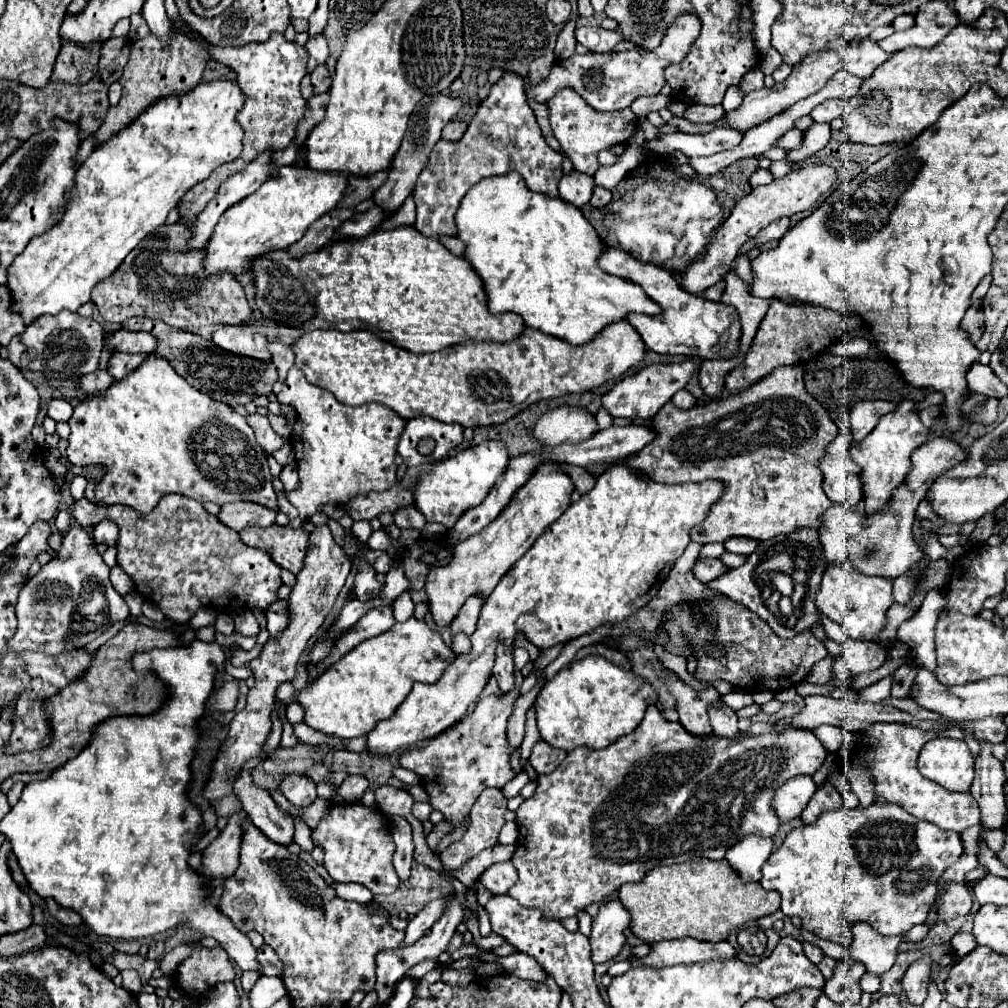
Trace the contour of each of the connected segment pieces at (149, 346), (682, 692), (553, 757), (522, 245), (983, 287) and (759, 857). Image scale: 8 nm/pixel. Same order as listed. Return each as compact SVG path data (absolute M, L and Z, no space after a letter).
M124 329L112 331L108 335L108 339L104 341L98 369L106 369L106 361L110 357L110 353L114 353L114 349L118 349L122 353L152 353L156 349L156 341L150 333L144 333L144 331L140 331L140 333L130 333Z
M666 671L668 675L668 687L672 695L678 701L678 715L680 715L680 725L696 737L706 737L712 733L712 727L708 723L708 707L710 703L718 701L720 693L718 691L694 691L690 685L680 681L672 671Z
M538 741L534 747L532 747L532 755L530 755L530 765L534 767L534 771L538 775L548 775L552 773L560 763L562 759L566 757L566 751L562 749L554 749L550 745L546 745L546 741Z
M514 171L498 177L486 177L476 183L456 211L456 225L458 237L466 243L464 257L482 277L488 307L494 315L516 313L524 319L526 327L558 337L570 345L584 345L602 333L604 327L626 319L630 313L658 315L662 311L660 305L654 303L638 285L612 277L598 267L598 257L604 251L604 243L582 211L562 199L532 193Z
M988 273L988 275L980 281L980 285L976 287L976 291L974 291L974 295L972 295L972 305L978 305L978 303L982 301L982 297L986 295L986 291L988 291L988 287L990 287L990 281L992 281L992 275Z
M750 835L742 837L738 845L732 845L726 851L724 859L730 863L730 867L738 873L742 881L760 881L760 869L770 857L772 847L774 847L772 837Z

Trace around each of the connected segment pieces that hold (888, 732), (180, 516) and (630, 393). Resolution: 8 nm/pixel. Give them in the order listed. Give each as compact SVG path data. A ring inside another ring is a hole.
M878 722L868 729L856 731L856 743L864 745L864 755L856 755L854 761L864 761L866 769L874 781L874 801L880 805L892 803L904 807L910 815L936 823L942 829L962 833L966 827L980 823L980 811L970 793L950 793L936 785L934 781L922 777L916 769L916 759L924 743L936 735L934 731L922 731L916 727L898 723Z
M166 495L158 503L158 507L148 513L140 515L130 507L110 505L110 507L96 507L88 499L80 499L72 505L74 517L82 527L92 527L102 519L112 519L120 527L120 541L118 541L118 565L132 577L136 591L146 599L152 601L162 609L166 619L176 623L188 623L198 609L218 609L230 613L238 607L256 607L266 611L272 601L276 601L276 591L282 585L280 581L280 567L270 559L268 553L260 549L248 547L240 541L238 533L230 527L222 525L214 515L206 513L202 503L192 501L180 495Z
M682 361L682 363L672 363L672 365L650 365L642 369L640 373L626 377L624 381L616 383L604 397L602 397L602 407L612 415L612 417L622 417L622 419L650 419L654 417L664 403L672 399L672 395L690 381L690 377L698 371L696 361Z

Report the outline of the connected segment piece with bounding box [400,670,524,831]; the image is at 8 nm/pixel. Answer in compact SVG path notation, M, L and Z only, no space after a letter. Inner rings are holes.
M515 670L516 684L508 695L492 695L478 701L476 709L462 721L430 739L426 747L410 747L400 753L400 767L410 769L420 777L420 785L430 797L430 805L444 815L444 821L452 825L452 831L466 825L470 807L478 795L488 787L502 789L516 773L510 765L510 757L516 749L508 745L506 727L512 715L512 705L519 697L523 683L520 671Z

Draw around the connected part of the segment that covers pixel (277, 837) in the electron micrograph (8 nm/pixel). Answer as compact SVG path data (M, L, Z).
M246 761L246 773L234 781L234 795L240 799L248 819L274 843L288 845L294 837L292 819L274 805L268 791L254 787L250 771L256 767L256 761Z

